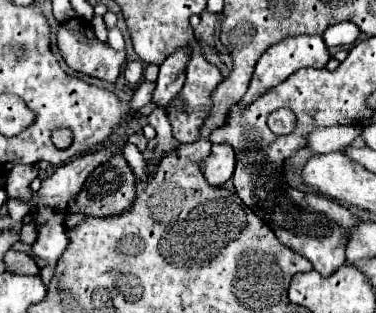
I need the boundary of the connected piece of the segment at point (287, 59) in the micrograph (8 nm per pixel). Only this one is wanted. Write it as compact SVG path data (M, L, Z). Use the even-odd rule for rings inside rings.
M286 36L282 38L278 44L270 46L258 60L256 68L254 68L254 74L252 74L252 80L250 80L250 88L246 90L246 94L242 96L242 100L238 102L240 108L246 108L248 104L252 104L262 92L266 92L268 88L280 84L282 80L286 80L290 74L294 74L296 70L300 68L324 68L330 60L330 54L328 54L328 48L322 40L322 36Z

